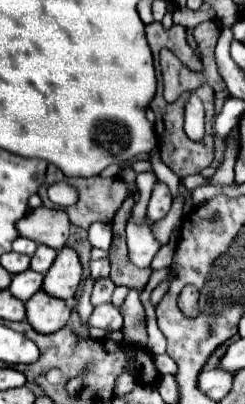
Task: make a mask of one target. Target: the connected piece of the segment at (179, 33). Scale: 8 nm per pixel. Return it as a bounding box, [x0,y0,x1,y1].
[145,22,201,70]

